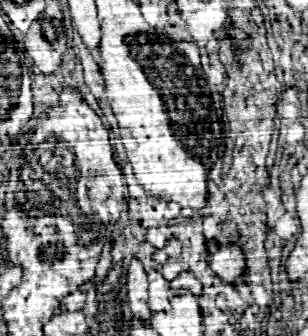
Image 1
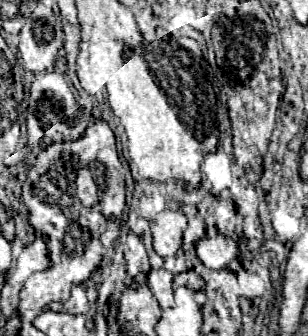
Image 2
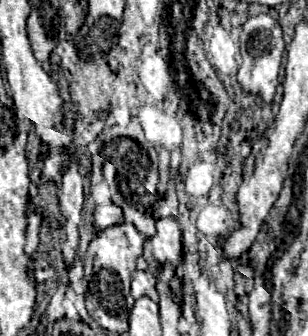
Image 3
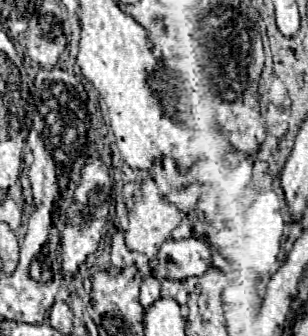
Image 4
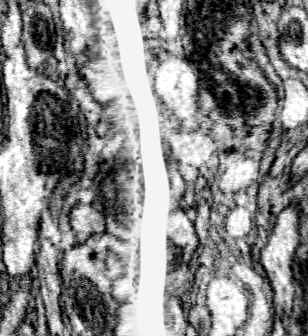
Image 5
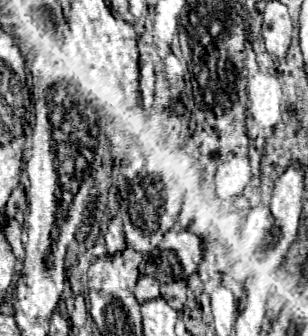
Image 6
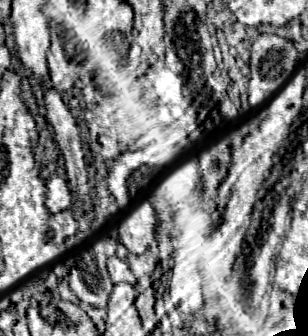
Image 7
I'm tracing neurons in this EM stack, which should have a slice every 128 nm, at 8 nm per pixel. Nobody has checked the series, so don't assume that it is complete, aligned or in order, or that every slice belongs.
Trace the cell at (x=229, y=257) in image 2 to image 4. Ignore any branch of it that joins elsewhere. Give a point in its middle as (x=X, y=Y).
(x=178, y=258)

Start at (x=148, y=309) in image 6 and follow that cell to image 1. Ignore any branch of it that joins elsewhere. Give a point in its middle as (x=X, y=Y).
(x=182, y=330)

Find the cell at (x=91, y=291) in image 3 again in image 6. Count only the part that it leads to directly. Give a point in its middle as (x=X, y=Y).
(x=117, y=313)

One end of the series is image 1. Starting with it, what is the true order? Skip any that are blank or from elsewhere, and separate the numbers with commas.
1, 2, 4, 6, 5, 3, 7

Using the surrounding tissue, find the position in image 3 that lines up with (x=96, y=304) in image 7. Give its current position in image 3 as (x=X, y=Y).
(x=109, y=315)

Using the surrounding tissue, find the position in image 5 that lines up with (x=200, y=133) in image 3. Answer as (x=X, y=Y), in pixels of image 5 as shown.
(x=230, y=133)

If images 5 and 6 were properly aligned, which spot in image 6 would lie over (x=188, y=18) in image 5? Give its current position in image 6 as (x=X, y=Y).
(x=177, y=19)

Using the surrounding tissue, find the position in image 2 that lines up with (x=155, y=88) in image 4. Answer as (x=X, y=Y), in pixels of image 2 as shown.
(x=162, y=78)

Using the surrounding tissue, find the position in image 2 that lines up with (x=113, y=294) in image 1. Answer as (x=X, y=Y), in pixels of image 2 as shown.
(x=121, y=289)

